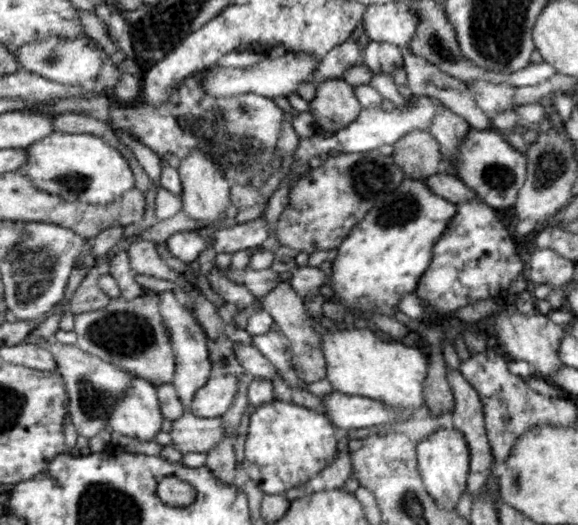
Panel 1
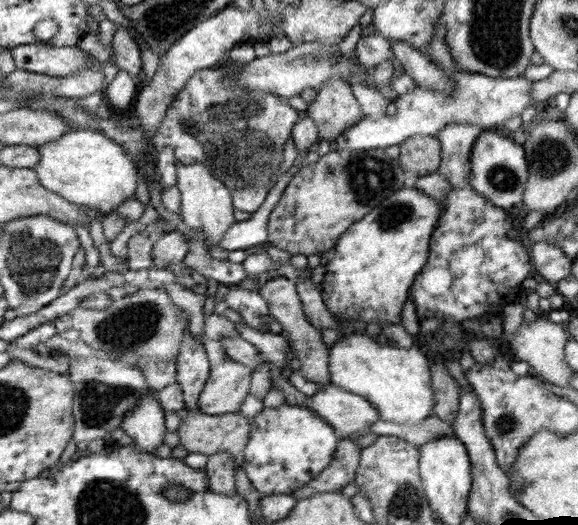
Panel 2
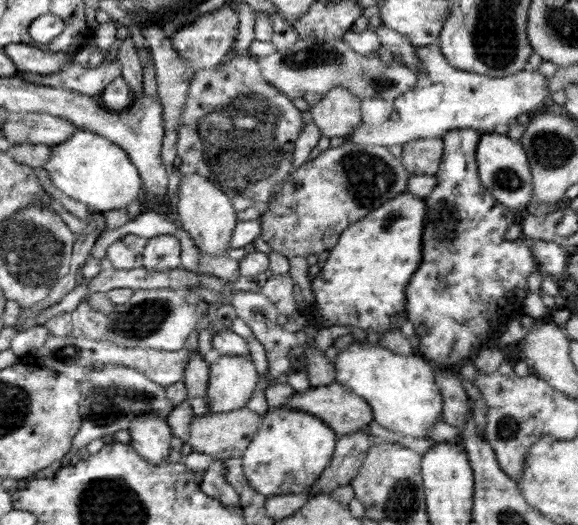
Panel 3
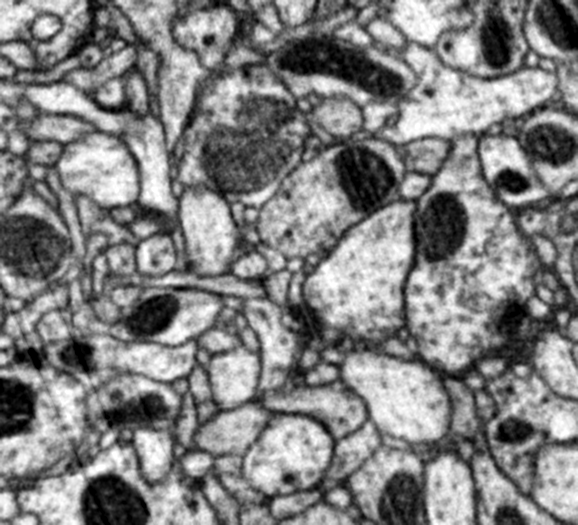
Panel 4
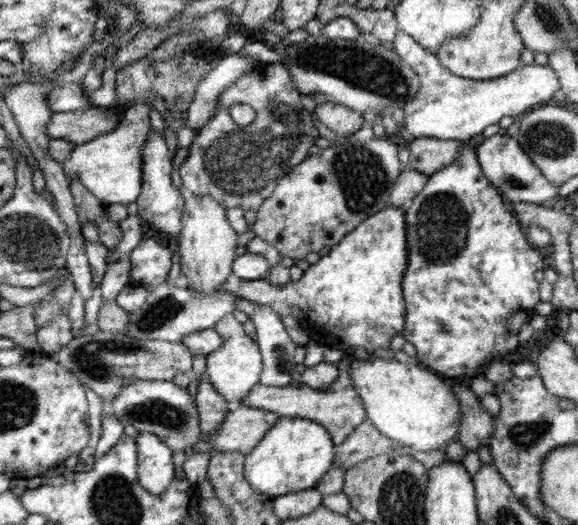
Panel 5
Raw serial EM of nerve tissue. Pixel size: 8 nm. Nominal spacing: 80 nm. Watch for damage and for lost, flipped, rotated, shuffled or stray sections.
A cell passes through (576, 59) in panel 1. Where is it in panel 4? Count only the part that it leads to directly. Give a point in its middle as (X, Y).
(554, 26)

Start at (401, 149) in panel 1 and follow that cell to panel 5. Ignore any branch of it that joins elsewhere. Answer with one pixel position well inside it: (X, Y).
(428, 155)

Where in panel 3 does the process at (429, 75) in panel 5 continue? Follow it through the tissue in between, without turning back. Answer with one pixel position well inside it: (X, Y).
(446, 99)

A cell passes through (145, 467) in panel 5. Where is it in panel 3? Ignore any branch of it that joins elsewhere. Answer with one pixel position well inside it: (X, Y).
(151, 435)

